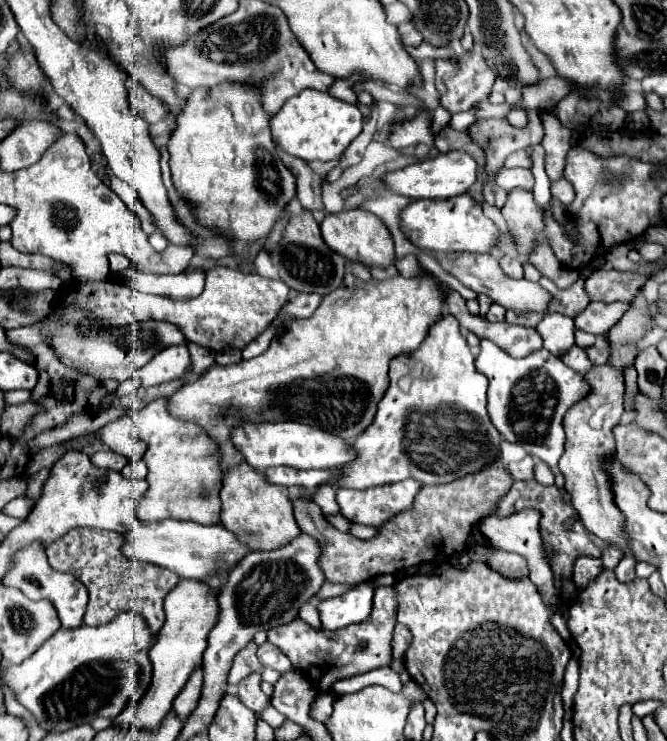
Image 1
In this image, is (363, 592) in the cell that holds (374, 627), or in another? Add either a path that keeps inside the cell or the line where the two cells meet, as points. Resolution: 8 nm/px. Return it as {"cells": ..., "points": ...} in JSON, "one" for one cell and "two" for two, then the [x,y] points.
{"cells":"two","points":[[322,630],[337,631],[338,629],[367,621],[372,612],[376,588]]}

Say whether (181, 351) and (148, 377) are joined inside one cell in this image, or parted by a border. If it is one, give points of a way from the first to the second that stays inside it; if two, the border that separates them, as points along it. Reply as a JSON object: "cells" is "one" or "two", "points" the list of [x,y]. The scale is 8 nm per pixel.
{"cells":"one","points":[[181,359],[154,368]]}

